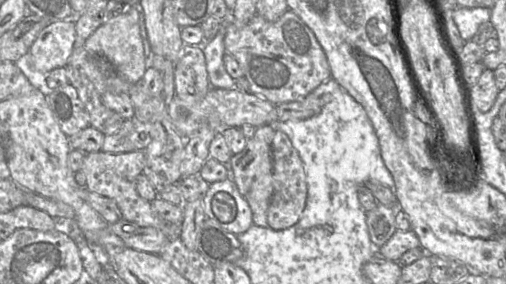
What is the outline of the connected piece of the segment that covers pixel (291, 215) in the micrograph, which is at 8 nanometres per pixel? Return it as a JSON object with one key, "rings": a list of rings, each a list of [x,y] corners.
{"rings":[[[276,130],[272,141],[273,193],[267,211],[268,227],[284,230],[295,225],[304,211],[307,199],[307,183],[304,164],[290,138]]]}

